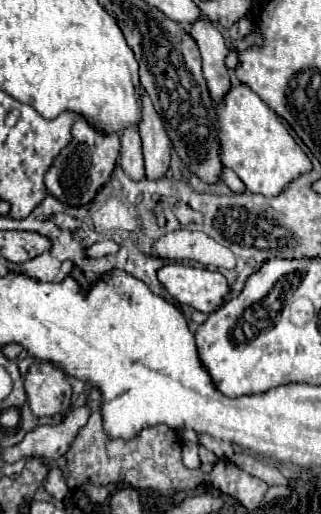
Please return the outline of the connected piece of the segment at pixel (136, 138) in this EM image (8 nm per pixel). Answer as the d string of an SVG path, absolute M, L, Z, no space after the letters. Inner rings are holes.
M128 127L122 131L120 135L122 141L122 151L120 151L120 159L118 165L124 169L124 173L134 179L140 181L144 179L144 157L142 157L142 143L140 143L140 135L138 135L138 127Z

